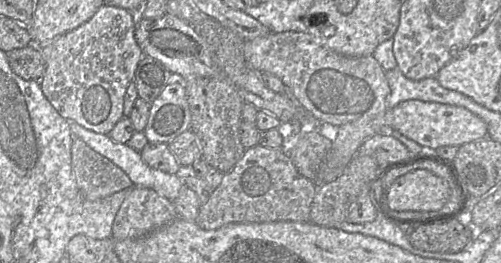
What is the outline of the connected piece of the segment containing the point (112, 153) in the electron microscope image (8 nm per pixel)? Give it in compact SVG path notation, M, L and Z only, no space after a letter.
M70 122L70 129L74 138L82 139L94 151L121 168L134 186L152 189L171 201L184 186L178 175L150 167L143 161L140 152L126 143L117 143L109 135L86 129L76 122Z

